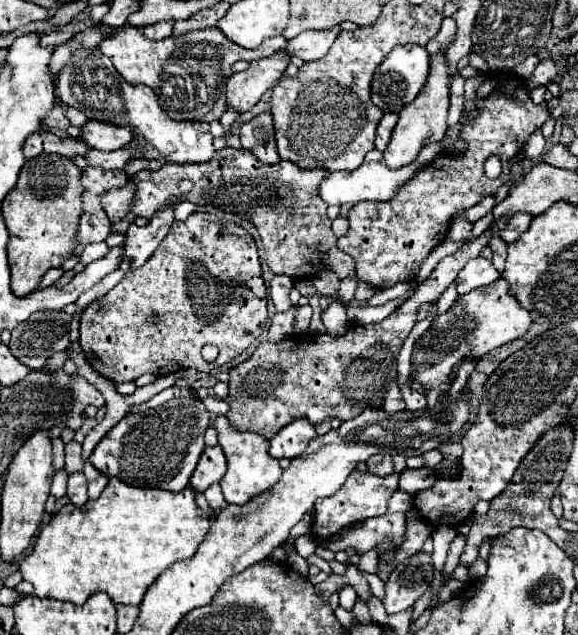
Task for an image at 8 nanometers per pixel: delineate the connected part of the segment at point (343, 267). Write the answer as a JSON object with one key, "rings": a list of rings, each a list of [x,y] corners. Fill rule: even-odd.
{"rings":[[[224,147],[216,151],[206,165],[166,165],[158,171],[140,171],[134,177],[130,177],[130,183],[134,183],[136,187],[130,213],[150,219],[158,209],[162,209],[162,205],[166,205],[166,201],[192,201],[196,205],[216,205],[226,211],[240,213],[244,219],[252,221],[258,227],[266,261],[272,273],[276,275],[286,273],[298,279],[298,277],[314,277],[316,271],[320,269],[332,269],[340,279],[346,279],[354,275],[354,259],[336,247],[336,237],[330,229],[330,219],[326,217],[328,205],[318,197],[318,193],[314,193],[322,177],[326,177],[326,171],[296,169],[296,165],[290,165],[290,161],[262,165],[252,153],[246,153],[246,149]]]}

